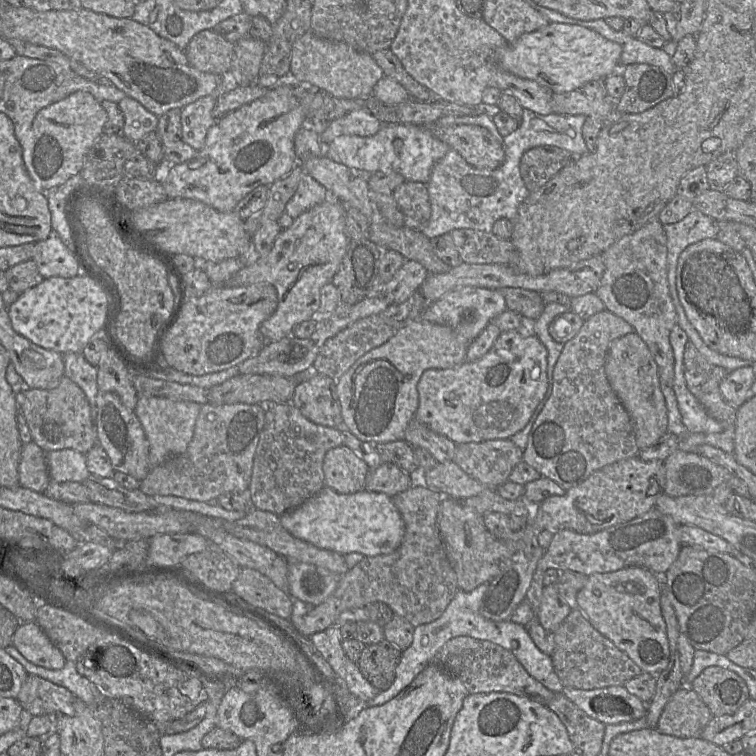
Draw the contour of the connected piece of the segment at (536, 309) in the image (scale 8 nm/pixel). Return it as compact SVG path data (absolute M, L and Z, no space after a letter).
M503 288L499 290L505 298L507 309L527 317L537 320L545 308L541 294L536 291L523 288Z

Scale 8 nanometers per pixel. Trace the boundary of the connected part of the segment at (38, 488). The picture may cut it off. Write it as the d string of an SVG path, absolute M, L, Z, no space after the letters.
M33 440L21 447L18 473L19 485L38 493L44 493L50 482L46 452Z

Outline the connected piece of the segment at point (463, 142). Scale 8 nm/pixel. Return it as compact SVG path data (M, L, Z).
M434 124L426 128L474 168L495 170L504 163L503 145L484 127L472 124L442 127Z

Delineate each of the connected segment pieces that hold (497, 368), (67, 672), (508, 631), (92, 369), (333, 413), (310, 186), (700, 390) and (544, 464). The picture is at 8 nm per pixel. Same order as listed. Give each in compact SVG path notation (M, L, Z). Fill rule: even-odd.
M517 331L502 332L490 350L480 359L473 362L464 361L454 368L428 369L424 371L417 383L419 404L413 420L425 424L428 428L438 434L446 436L455 444L483 442L493 439L510 439L510 437L522 430L527 425L533 412L547 391L547 359L548 351L536 335L531 337L522 337Z
M13 645L6 647L5 651L19 662L28 674L39 676L58 686L66 688L76 698L88 706L93 707L101 701L100 695L92 683L78 673L75 662L66 660L62 669L49 670L29 662Z
M483 583L470 592L459 590L447 606L444 613L435 621L415 627L412 644L402 651L400 662L396 668L396 676L389 689L379 692L373 699L364 703L364 707L380 706L396 697L407 688L415 677L428 665L432 664L438 651L450 639L458 636L468 636L479 640L487 640L509 651L534 679L542 683L548 690L556 693L563 691L563 685L554 672L551 656L541 652L533 642L526 626L506 621L491 621L480 613L480 606L488 583Z
M68 352L63 355L64 376L76 383L84 392L90 408L91 416L95 424L96 420L96 395L97 367L91 365L81 352Z
M316 373L295 386L291 403L311 422L337 428L343 421L336 381Z
M305 172L301 173L294 195L285 206L285 213L293 220L300 214L327 200L325 188Z
M688 340L683 359L684 377L689 391L696 397L708 414L723 425L723 430L729 425L735 425L736 409L729 405L720 391L720 384L729 372L721 366L711 364L698 351L695 345Z
M603 310L585 320L575 337L564 344L553 371L552 393L528 435L523 461L569 490L593 472L617 461L637 457L632 420L613 391L605 372L611 342L635 331L616 314Z

